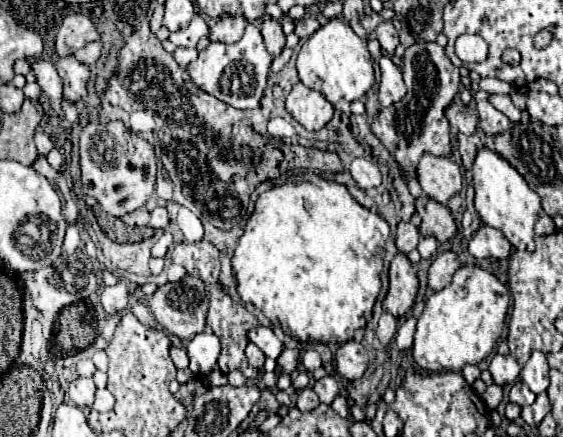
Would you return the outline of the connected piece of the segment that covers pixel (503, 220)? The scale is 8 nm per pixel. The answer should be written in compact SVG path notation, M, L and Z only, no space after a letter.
M481 147L473 163L473 187L475 187L475 209L485 225L499 229L515 249L533 251L533 225L541 211L539 195L525 183L517 169L497 155L497 151Z

